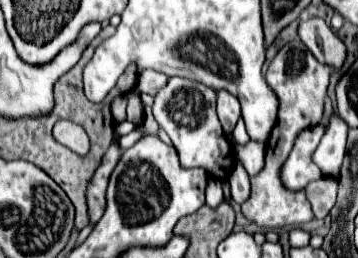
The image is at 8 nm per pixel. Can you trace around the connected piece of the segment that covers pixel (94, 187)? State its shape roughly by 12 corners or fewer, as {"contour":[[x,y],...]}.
{"contour":[[111,144],[87,184],[89,224],[105,212],[109,176],[121,156]]}

